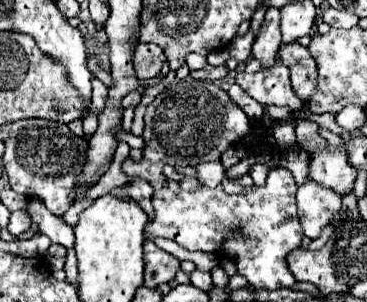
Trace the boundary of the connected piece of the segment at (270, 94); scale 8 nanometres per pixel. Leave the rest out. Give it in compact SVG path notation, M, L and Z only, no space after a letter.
M277 66L277 70L263 70L257 74L239 72L235 82L259 104L285 106L291 110L291 114L303 110L303 102L291 90L287 66Z

